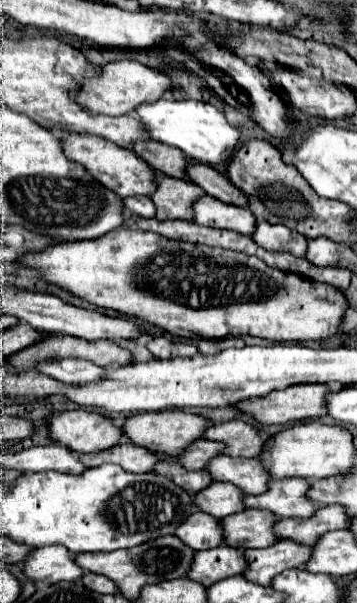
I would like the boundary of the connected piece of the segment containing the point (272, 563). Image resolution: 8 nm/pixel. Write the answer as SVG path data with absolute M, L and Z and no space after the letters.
M280 539L274 543L274 547L266 549L254 549L254 551L242 551L246 559L246 571L242 573L252 583L270 585L272 577L282 573L290 567L302 567L310 559L310 547L302 547L298 543L292 543L290 539Z

